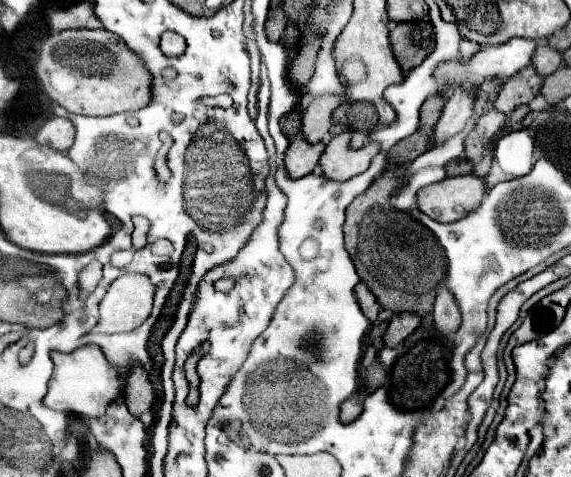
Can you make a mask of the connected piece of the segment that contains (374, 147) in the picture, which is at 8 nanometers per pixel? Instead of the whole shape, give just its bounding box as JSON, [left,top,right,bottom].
[320,130,380,180]

